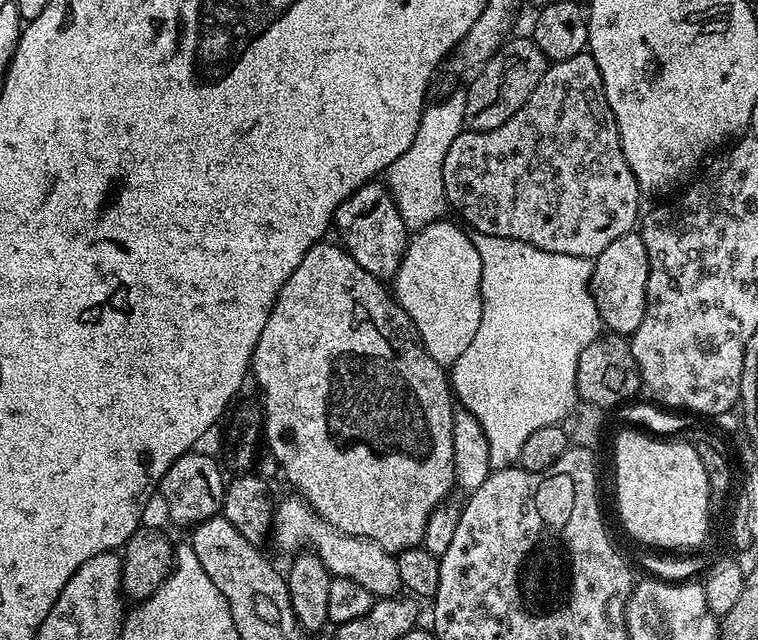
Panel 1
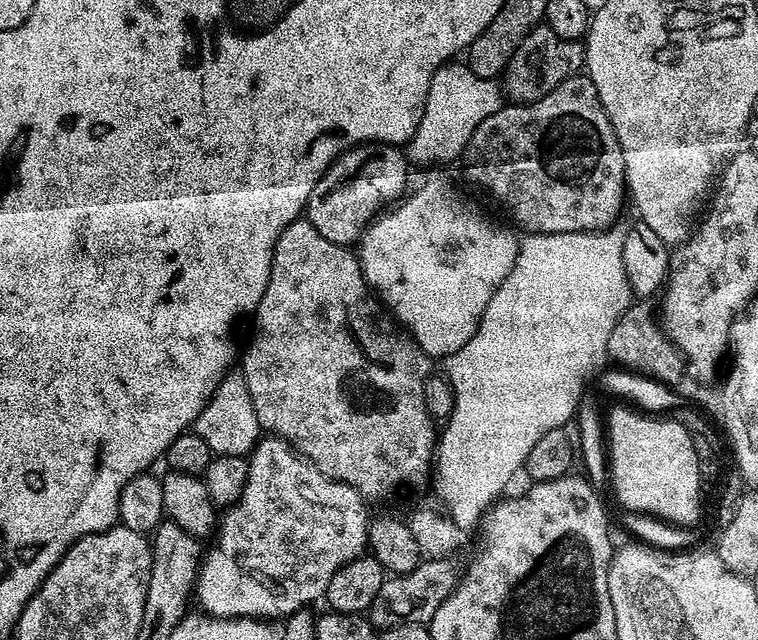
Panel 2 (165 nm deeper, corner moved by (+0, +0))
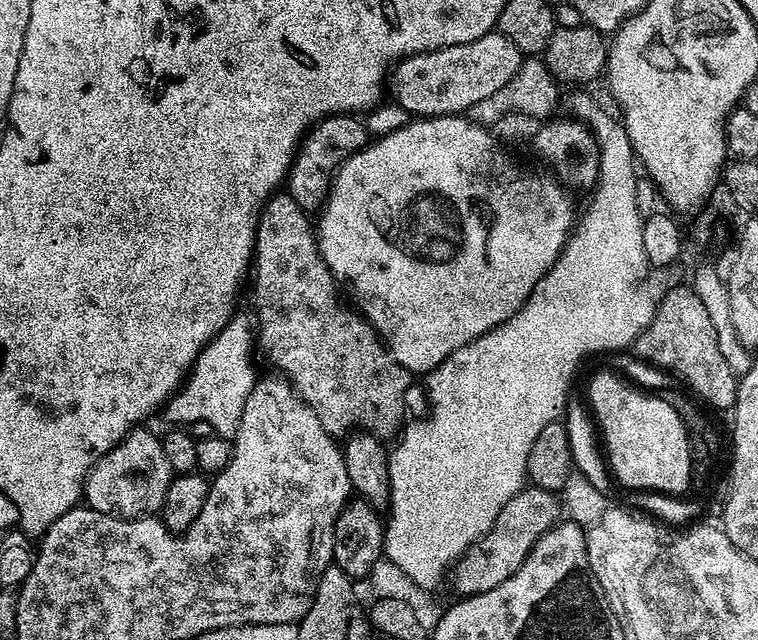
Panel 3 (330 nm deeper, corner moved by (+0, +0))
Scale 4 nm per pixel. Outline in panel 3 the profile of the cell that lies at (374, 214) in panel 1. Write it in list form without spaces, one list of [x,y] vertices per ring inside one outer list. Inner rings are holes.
[[[337,114],[324,117],[308,129],[286,181],[288,195],[292,196],[294,202],[298,202],[298,206],[305,212],[315,213],[327,201],[328,190],[332,187],[332,181],[344,159],[353,156],[355,152],[361,152],[369,144],[369,125],[360,120],[363,119],[352,114]]]

